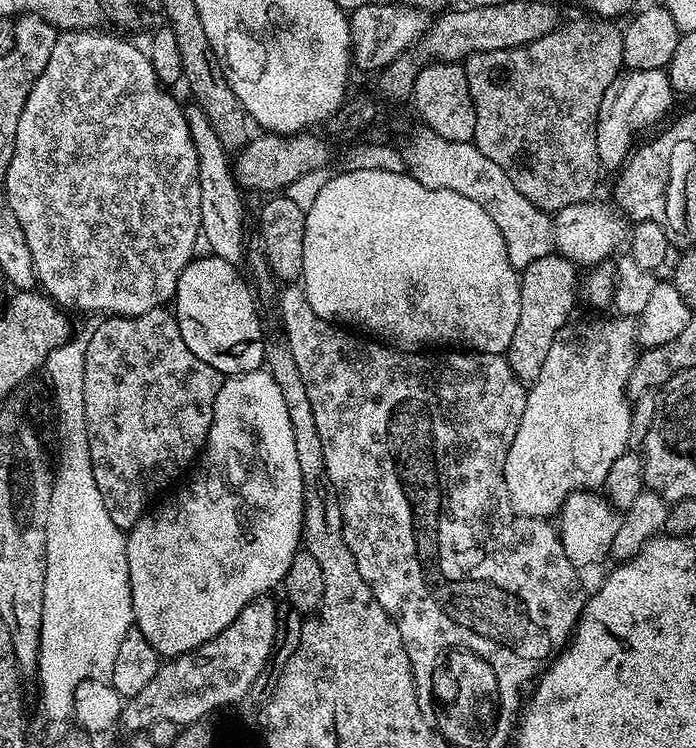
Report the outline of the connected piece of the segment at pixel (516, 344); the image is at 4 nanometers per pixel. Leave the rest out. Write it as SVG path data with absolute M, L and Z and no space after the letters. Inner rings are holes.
M549 254L530 262L520 272L520 309L518 310L518 327L514 330L514 338L510 338L510 346L506 353L510 370L525 386L531 386L538 378L542 365L546 363L549 352L558 330L569 323L572 311L578 300L577 265L572 264L565 256Z

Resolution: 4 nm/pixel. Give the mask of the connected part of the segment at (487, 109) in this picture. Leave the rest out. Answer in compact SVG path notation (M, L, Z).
M586 19L561 23L550 34L522 48L479 52L463 61L476 115L472 135L476 148L482 150L490 162L502 166L506 178L510 178L534 206L549 214L597 195L596 183L602 174L596 137L599 107L603 94L625 67L623 31L607 19Z

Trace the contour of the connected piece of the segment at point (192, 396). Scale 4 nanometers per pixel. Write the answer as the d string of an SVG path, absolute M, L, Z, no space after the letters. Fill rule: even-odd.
M167 307L155 308L141 316L108 316L101 320L104 321L88 336L82 389L86 397L90 462L94 482L98 482L98 490L102 490L110 518L114 518L120 528L131 530L149 511L151 504L148 503L167 484L174 483L193 467L208 440L214 402L225 377L186 346L186 338L182 338L182 330L178 330L176 313Z

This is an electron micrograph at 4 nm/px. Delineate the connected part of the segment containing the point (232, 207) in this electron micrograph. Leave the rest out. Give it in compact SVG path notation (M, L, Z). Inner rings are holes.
M189 106L182 115L189 126L189 137L193 139L194 150L198 158L198 180L202 190L200 203L200 231L202 240L208 243L207 251L211 255L240 262L245 259L246 239L244 240L244 200L242 189L236 183L230 153L218 142L218 134L214 134L214 126L206 118L201 108Z

